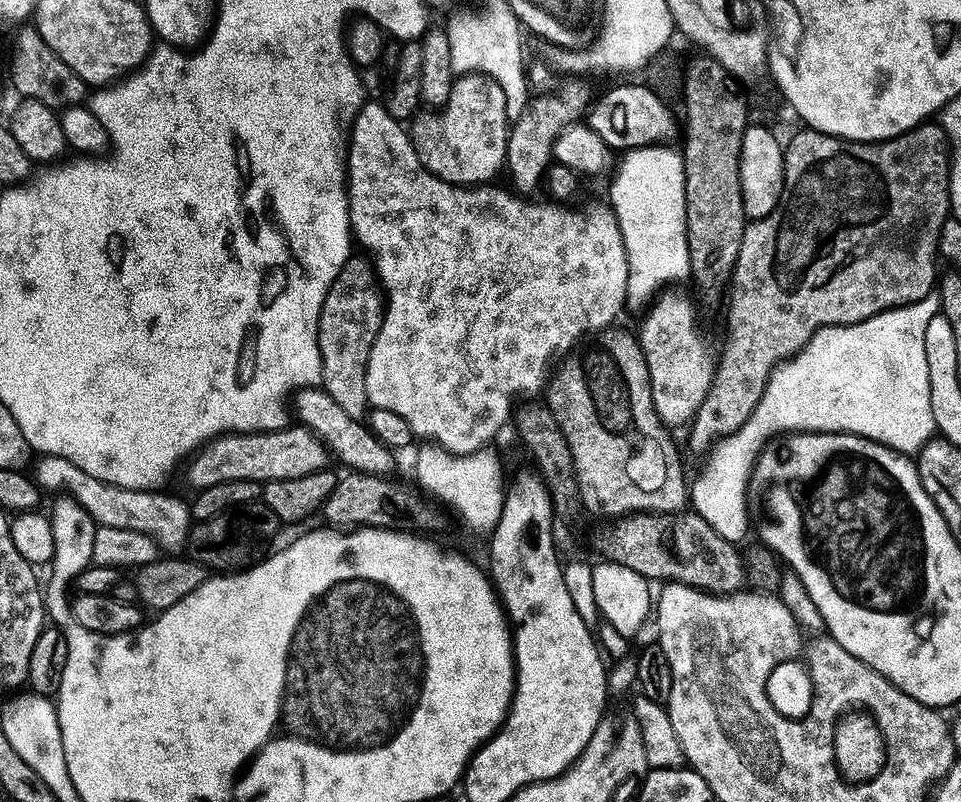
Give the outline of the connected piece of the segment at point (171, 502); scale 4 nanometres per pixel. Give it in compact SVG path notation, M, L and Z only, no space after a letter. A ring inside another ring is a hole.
M46 456L38 460L34 478L43 491L69 494L93 518L99 527L118 530L133 530L135 533L153 537L168 554L181 553L188 544L194 527L191 507L187 501L153 490L132 491L114 487L100 479L91 478L84 470L74 466L68 459ZM180 551L180 552L178 552Z

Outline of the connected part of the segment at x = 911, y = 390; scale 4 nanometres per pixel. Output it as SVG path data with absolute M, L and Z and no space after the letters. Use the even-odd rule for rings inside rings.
M933 294L927 296L920 303L914 303L904 308L895 308L894 311L883 312L866 322L856 324L853 328L823 328L818 334L814 334L814 338L810 343L793 360L787 360L786 363L777 368L776 373L770 378L770 382L766 386L766 394L762 398L762 402L758 402L758 410L754 410L750 422L746 422L746 426L742 426L742 430L738 430L733 436L727 436L713 447L706 460L708 469L705 470L704 477L697 484L693 483L690 488L690 504L694 509L695 515L701 516L706 522L710 522L710 526L714 526L714 530L718 530L718 534L722 534L722 538L726 538L732 544L739 545L741 543L740 540L747 538L752 474L757 460L760 459L765 449L769 447L768 439L771 436L781 435L780 437L783 437L785 434L807 434L810 432L845 432L847 436L860 436L863 440L872 440L876 444L883 444L885 448L891 448L893 452L898 452L902 456L909 458L919 457L921 450L931 440L937 439L938 436L936 423L934 422L932 399L930 398L930 366L927 365L926 357L926 333L927 327L930 326L934 318L941 315L942 311L943 301L941 297Z

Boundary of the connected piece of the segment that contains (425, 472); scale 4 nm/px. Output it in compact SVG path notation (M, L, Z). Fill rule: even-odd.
M439 446L424 448L416 460L415 483L429 497L441 500L448 508L453 508L460 515L460 520L472 532L487 537L495 532L502 518L506 480L504 468L492 450L476 452L473 456L453 456Z

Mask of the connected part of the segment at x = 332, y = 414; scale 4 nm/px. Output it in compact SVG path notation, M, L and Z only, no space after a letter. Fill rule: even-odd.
M319 387L305 388L295 395L296 412L300 415L299 423L311 431L323 443L328 445L331 455L345 464L353 473L391 477L396 468L393 451L381 443L361 421L350 418L330 394ZM394 456L394 457L392 457Z

